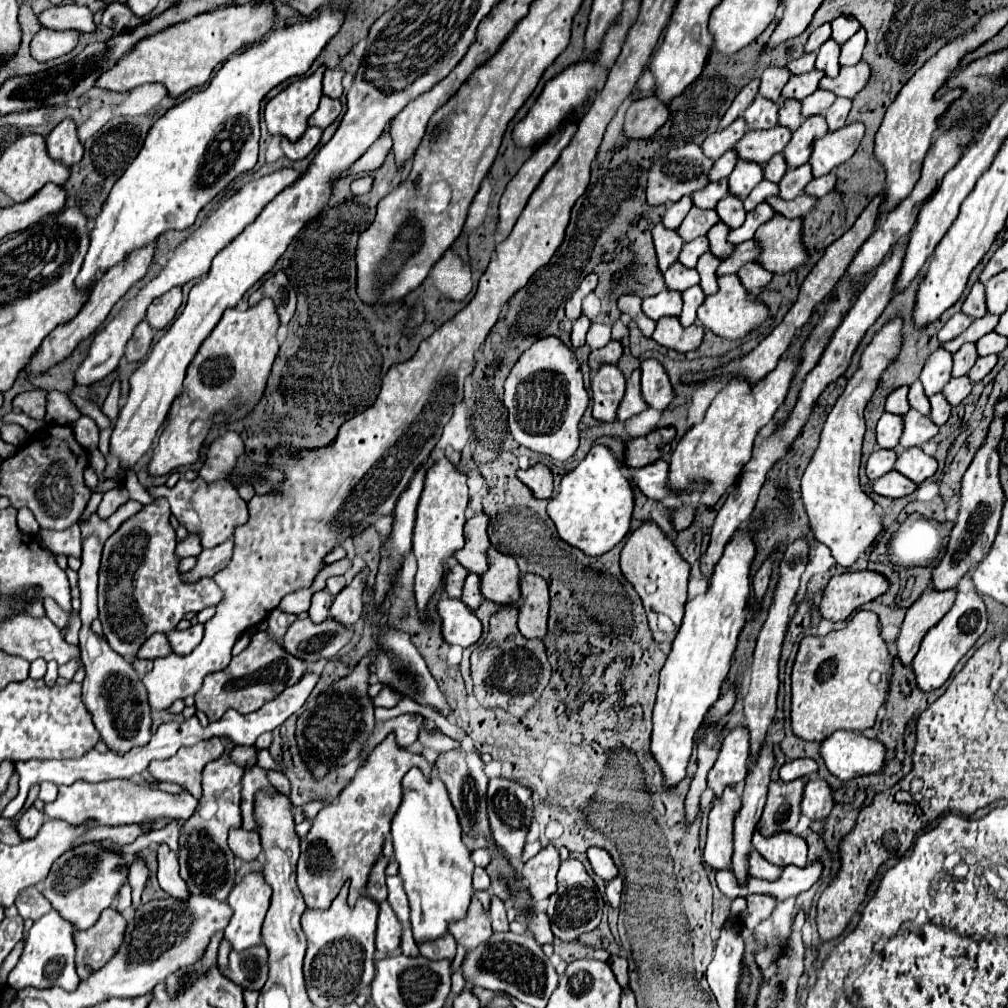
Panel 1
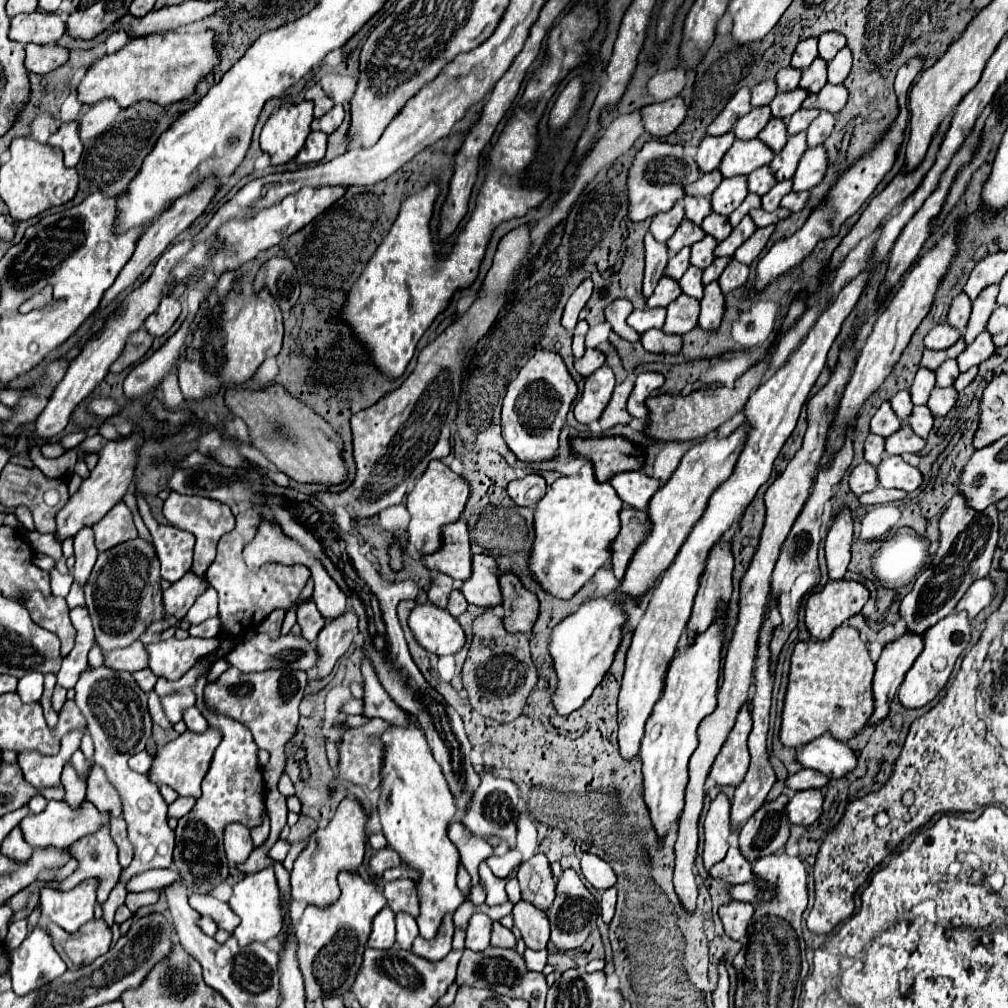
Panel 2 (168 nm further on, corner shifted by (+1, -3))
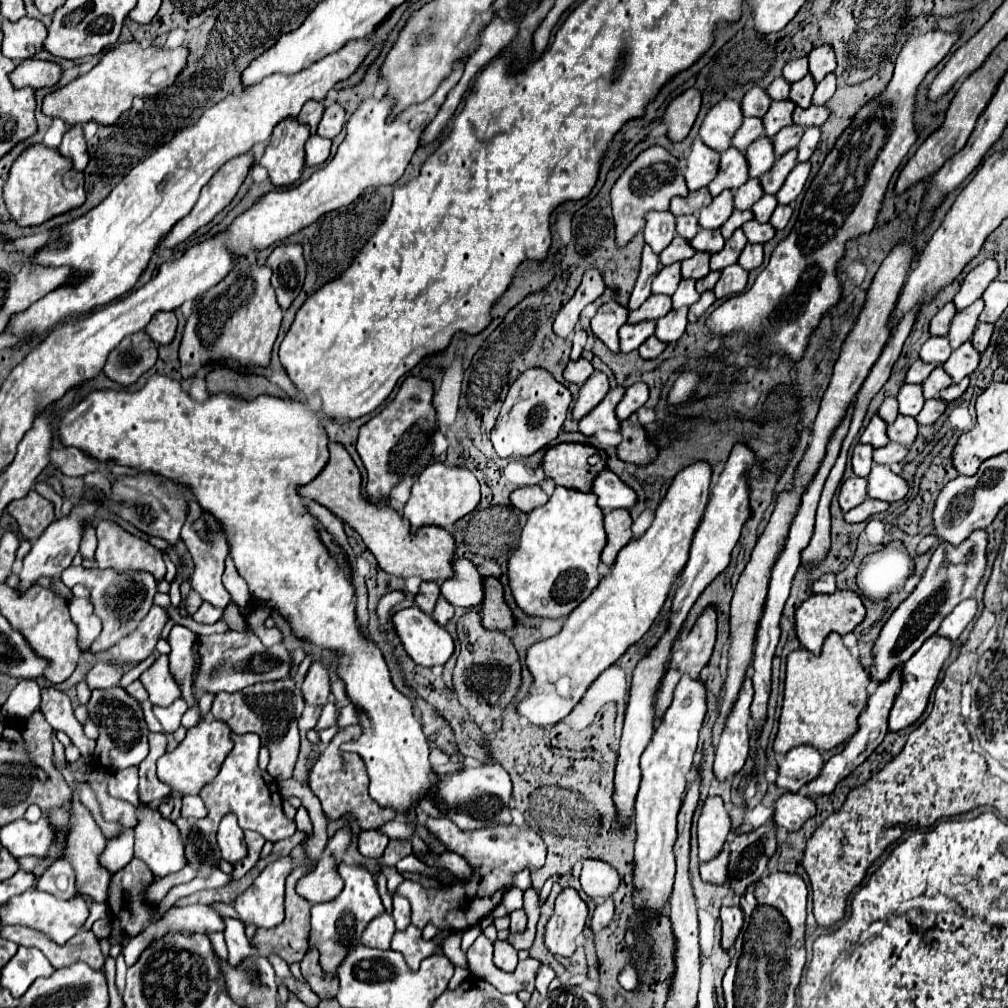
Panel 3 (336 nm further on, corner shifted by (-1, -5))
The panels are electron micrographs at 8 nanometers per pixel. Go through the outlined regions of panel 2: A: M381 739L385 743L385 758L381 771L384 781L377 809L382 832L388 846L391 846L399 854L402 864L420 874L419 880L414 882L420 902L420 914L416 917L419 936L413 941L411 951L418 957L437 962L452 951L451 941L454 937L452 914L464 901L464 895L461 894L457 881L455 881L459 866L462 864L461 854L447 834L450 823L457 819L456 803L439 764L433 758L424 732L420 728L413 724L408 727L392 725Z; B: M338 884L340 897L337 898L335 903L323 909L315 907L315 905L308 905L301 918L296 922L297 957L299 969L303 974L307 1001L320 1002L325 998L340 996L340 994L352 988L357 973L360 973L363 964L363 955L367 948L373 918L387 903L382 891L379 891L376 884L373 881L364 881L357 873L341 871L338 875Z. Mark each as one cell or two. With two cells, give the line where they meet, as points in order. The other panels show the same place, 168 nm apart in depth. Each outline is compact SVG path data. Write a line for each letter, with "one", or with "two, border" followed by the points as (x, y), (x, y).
A: two, border (451, 914), (449, 913), (443, 919), (436, 934), (430, 939), (419, 936)
B: one

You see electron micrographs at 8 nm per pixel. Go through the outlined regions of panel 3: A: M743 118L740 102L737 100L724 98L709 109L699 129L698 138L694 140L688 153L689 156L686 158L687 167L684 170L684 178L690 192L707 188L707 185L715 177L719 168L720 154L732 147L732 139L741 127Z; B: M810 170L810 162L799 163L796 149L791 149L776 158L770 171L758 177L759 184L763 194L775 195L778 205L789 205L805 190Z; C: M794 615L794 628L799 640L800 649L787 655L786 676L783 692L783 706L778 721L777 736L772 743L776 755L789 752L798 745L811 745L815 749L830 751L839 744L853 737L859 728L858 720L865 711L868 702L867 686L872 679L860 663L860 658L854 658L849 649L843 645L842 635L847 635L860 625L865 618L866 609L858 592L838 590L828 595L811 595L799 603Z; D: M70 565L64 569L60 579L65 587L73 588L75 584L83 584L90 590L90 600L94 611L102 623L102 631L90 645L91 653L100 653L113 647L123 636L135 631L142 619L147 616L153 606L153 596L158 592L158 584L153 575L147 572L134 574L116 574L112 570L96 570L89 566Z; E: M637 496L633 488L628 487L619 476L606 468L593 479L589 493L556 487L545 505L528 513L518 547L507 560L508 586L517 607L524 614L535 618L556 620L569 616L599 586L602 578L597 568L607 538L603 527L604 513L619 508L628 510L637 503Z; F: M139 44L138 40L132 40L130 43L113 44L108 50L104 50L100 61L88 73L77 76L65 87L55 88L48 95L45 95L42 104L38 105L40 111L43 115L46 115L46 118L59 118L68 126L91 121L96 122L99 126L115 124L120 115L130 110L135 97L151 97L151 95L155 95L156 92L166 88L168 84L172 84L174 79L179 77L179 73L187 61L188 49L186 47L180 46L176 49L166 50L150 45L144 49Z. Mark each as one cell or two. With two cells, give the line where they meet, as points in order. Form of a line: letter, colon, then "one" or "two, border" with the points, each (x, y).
A: two, border (698, 138), (709, 147), (719, 154)
B: two, border (798, 162), (788, 172), (775, 195)
C: two, border (840, 636), (832, 631), (822, 641), (820, 653), (817, 655), (805, 648), (800, 648)
D: one
E: two, border (590, 493), (595, 496), (596, 505), (603, 513)
F: one

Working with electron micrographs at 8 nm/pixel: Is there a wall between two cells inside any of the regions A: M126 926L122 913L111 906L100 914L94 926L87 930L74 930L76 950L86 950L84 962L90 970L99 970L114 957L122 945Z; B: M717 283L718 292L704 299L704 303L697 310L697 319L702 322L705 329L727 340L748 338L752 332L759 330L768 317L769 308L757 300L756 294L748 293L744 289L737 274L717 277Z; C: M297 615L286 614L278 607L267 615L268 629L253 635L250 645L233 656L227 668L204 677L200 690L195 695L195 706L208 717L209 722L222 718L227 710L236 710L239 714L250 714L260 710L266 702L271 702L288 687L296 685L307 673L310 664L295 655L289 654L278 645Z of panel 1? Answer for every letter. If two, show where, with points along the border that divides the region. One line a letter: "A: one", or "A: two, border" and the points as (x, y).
A: one
B: one
C: one

